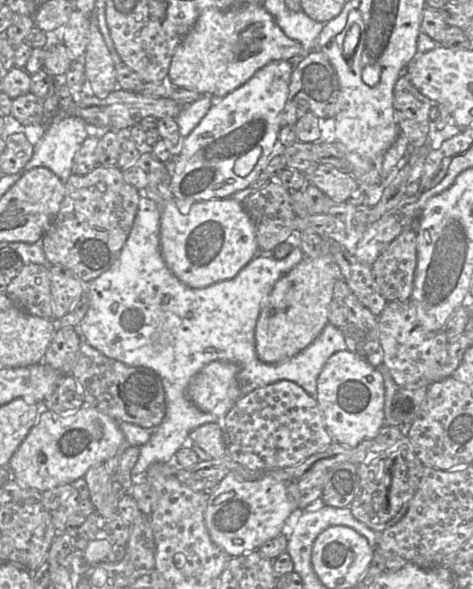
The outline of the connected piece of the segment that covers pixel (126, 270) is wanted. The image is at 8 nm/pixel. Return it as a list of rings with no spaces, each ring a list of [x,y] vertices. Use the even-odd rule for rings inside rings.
[[[141,192],[141,198],[138,205],[138,211],[132,226],[132,229],[123,245],[119,255],[117,256],[115,262],[111,265],[111,267],[102,273],[99,277],[87,283],[88,291],[90,295],[90,305],[86,315],[81,321],[80,325],[77,327],[80,336],[83,336],[84,339],[89,343],[92,347],[103,353],[105,356],[118,360],[129,366],[144,366],[151,368],[154,370],[161,378],[163,388],[165,391],[165,400],[166,400],[166,414],[161,422],[161,424],[156,427],[154,434],[151,436],[150,440],[143,446],[140,447],[139,457],[137,462],[135,463],[132,470],[132,485],[140,480],[144,479],[144,472],[154,463],[173,463],[175,460],[176,452],[187,443],[187,439],[193,429],[196,427],[205,424],[207,422],[218,421],[218,418],[213,414],[204,412],[200,410],[194,403],[190,400],[187,394],[187,389],[189,383],[193,376],[199,372],[203,367],[212,362],[230,362],[235,364],[238,367],[237,373],[237,381],[238,387],[241,395],[247,394],[250,391],[266,386],[268,384],[277,382],[279,380],[290,380],[300,387],[302,387],[310,396],[316,398],[317,395],[317,378],[319,373],[321,372],[324,364],[328,360],[328,358],[334,354],[335,352],[342,351],[347,349],[345,338],[340,328],[335,327],[334,325],[327,323],[319,335],[302,351],[300,351],[295,356],[278,363],[265,363],[259,360],[256,347],[255,347],[255,327],[260,311],[265,303],[266,298],[272,291],[276,282],[290,272],[301,260],[304,258],[303,252],[299,245],[296,245],[294,249],[290,252],[288,256],[283,259],[275,259],[272,253],[258,253],[234,278],[220,281],[209,285],[204,288],[191,288],[183,284],[179,281],[174,274],[167,267],[160,250],[160,216],[161,211],[159,205],[145,196],[143,192]]]

